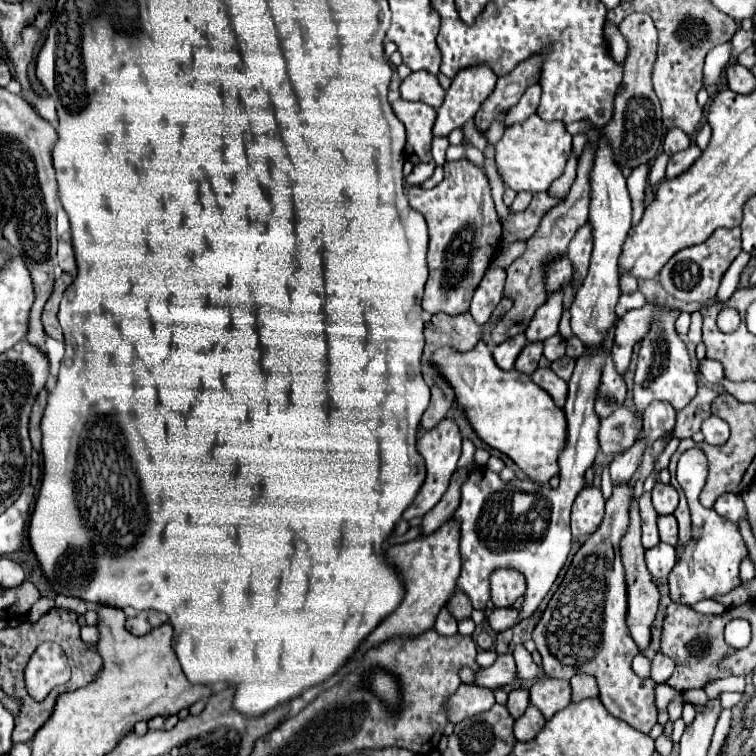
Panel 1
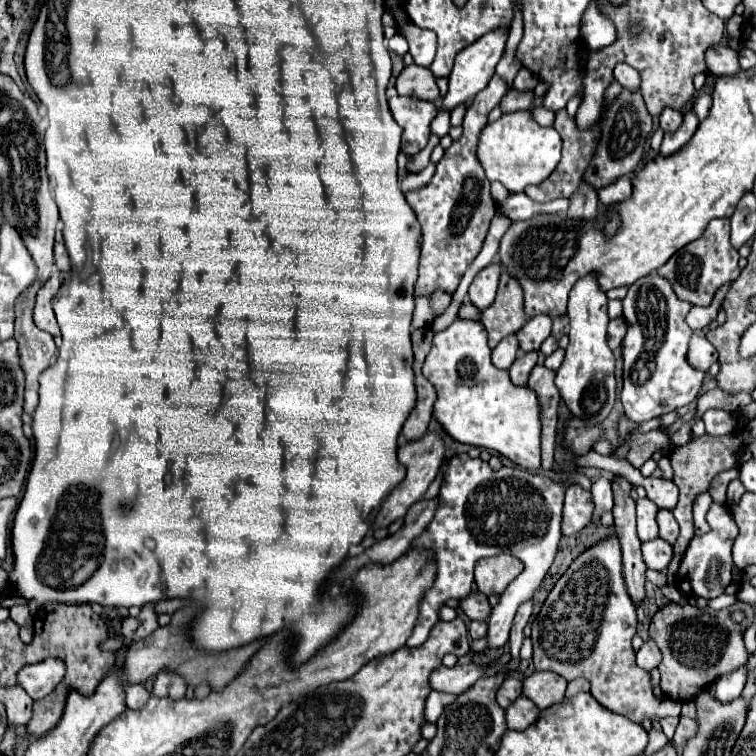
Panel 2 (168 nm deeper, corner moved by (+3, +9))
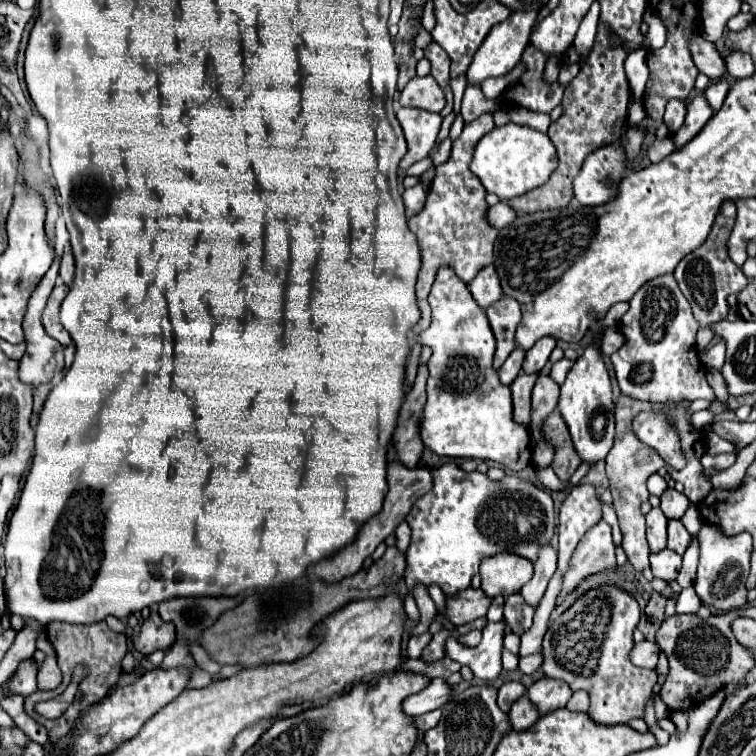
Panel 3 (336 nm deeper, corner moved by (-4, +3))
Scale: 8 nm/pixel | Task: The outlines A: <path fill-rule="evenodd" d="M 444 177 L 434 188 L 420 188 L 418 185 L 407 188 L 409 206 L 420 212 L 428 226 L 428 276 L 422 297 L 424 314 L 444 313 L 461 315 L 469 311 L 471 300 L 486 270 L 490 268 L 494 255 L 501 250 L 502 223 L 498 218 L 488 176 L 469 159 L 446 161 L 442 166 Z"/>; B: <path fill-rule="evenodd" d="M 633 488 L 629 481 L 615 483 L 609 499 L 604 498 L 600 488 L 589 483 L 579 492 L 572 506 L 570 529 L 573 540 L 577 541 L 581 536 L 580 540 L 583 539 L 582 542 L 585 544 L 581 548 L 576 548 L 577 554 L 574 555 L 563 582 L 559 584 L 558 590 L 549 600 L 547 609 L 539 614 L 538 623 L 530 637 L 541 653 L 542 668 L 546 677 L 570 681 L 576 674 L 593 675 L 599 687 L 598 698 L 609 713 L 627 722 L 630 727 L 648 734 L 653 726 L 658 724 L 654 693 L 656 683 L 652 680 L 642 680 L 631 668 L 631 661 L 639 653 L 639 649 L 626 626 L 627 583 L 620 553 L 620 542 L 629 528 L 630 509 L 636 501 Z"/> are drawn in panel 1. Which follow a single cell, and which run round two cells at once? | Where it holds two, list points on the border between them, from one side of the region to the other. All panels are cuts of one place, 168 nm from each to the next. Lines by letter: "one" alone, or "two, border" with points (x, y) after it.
A: one
B: two, border (606, 499), (600, 523), (591, 533), (582, 538)

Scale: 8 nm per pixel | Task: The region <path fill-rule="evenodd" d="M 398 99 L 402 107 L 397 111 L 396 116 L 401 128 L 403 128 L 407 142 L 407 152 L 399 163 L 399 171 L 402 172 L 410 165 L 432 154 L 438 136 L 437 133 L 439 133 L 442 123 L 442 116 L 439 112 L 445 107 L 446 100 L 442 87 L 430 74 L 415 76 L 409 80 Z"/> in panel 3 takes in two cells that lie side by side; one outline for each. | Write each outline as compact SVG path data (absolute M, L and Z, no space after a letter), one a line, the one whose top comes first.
M430 74L409 80L398 99L402 107L414 107L434 113L439 113L446 105L442 87Z
M401 107L396 116L407 142L407 152L399 163L399 171L402 172L432 154L437 133L441 128L442 116L414 107Z

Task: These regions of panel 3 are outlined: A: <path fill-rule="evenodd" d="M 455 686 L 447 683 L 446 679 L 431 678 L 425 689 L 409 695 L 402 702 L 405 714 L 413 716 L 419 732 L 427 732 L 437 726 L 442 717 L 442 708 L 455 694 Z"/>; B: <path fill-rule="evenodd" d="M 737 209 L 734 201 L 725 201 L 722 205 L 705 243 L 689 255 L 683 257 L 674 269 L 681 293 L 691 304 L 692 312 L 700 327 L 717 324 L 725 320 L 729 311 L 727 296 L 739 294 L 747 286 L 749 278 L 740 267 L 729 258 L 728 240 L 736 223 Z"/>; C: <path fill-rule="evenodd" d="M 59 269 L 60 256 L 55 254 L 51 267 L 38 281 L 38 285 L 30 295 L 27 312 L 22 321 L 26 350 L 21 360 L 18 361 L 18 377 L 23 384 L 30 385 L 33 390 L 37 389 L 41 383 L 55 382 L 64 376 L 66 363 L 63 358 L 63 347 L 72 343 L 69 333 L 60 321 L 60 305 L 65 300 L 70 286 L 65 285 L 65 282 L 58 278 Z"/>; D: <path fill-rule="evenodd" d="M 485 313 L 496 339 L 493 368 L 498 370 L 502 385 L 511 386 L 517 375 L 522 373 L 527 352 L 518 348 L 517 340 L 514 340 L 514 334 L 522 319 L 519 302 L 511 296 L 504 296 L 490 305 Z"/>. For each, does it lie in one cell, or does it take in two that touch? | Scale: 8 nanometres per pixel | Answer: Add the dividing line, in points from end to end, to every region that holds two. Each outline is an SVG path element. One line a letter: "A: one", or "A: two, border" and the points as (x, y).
A: two, border (441, 710), (430, 710), (413, 717)
B: one
C: two, border (59, 279), (52, 288), (42, 310), (41, 324), (44, 330), (63, 346)
D: two, border (517, 347), (506, 358), (497, 369)

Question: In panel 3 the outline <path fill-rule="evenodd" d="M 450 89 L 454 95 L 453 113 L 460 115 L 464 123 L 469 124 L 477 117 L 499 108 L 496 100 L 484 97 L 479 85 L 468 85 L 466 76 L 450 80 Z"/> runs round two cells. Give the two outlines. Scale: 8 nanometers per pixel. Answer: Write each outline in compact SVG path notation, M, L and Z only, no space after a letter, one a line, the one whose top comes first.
M460 76L450 80L450 89L454 95L454 108L453 113L460 115L460 108L462 105L463 94L467 87L466 76Z
M467 84L460 108L460 116L464 123L472 123L482 114L494 112L498 108L499 106L496 100L490 100L484 97L479 85Z

